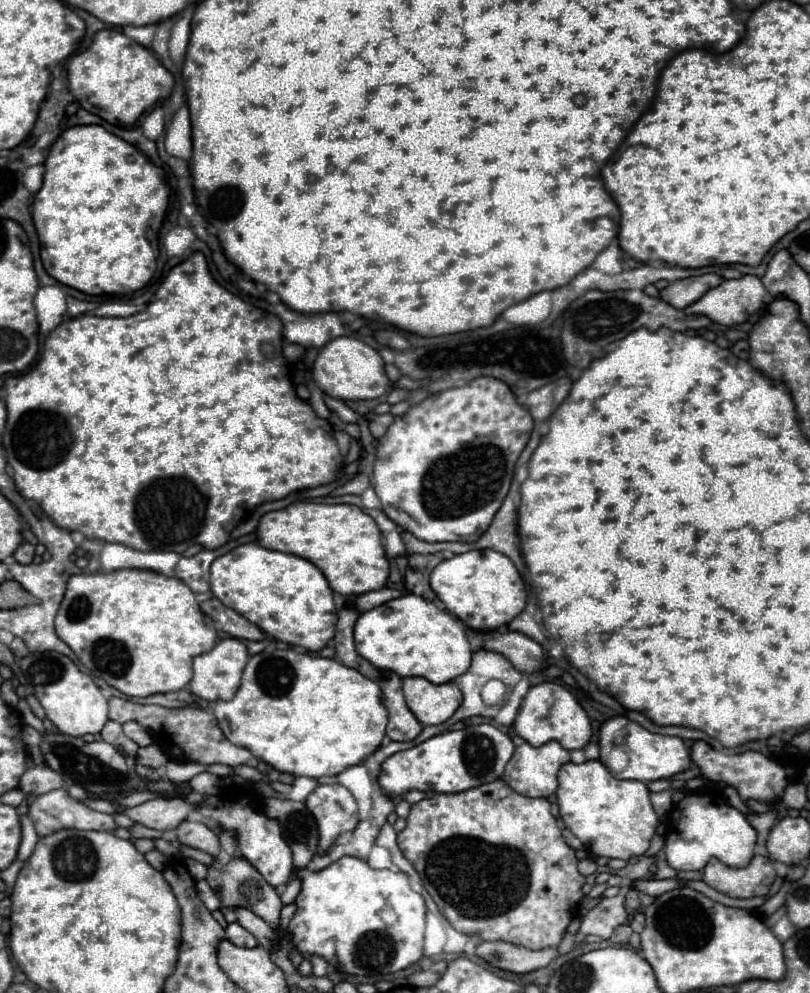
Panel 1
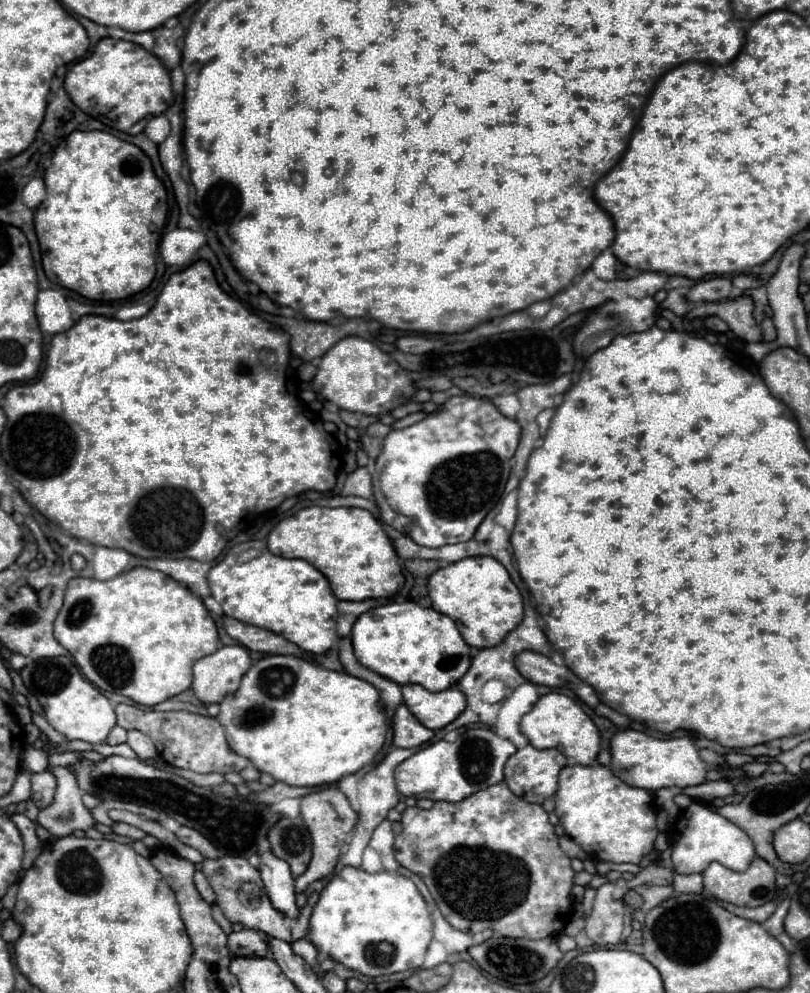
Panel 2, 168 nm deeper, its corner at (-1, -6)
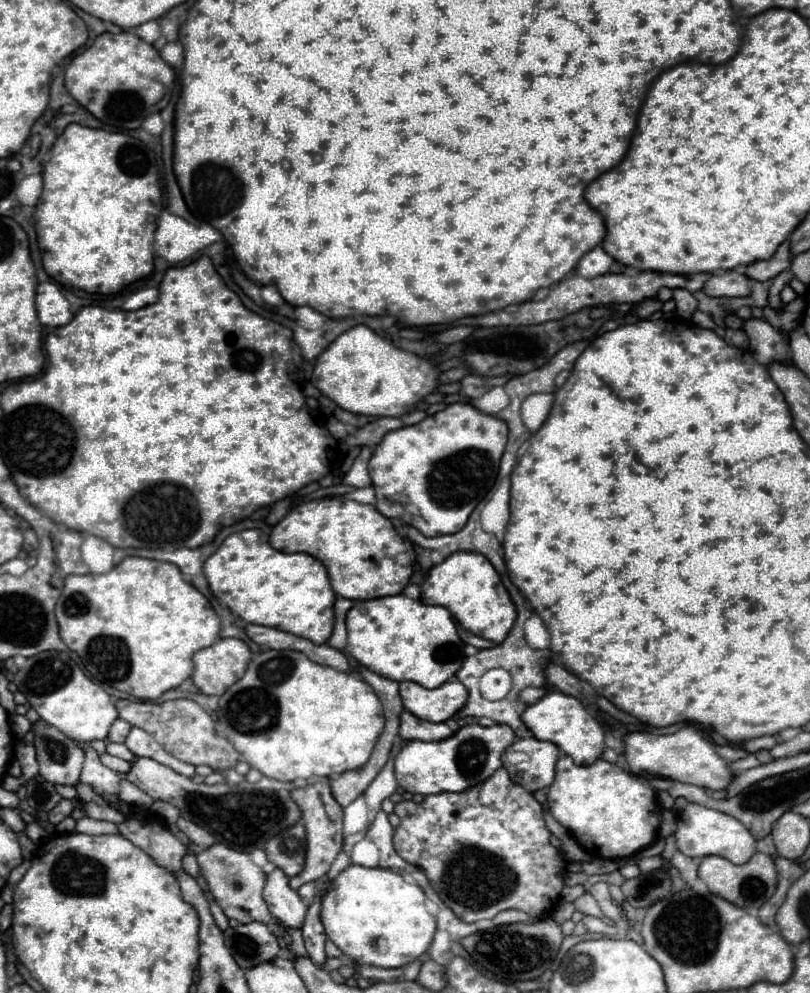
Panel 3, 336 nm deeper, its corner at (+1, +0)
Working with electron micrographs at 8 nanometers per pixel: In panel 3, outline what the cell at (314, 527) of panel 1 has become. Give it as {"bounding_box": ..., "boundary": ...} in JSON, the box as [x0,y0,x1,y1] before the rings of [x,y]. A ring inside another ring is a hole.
{"bounding_box":[271,497,413,599],"boundary":[[[345,497],[315,499],[293,507],[271,531],[271,547],[285,553],[309,553],[319,559],[329,573],[331,587],[345,599],[375,599],[399,595],[413,575],[413,545],[399,537],[393,523],[373,505],[363,505]]]}

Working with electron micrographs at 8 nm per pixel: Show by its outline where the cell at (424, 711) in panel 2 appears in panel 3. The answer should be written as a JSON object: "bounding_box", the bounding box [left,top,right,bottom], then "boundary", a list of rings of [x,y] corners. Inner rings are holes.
{"bounding_box":[399,679,467,723],"boundary":[[[451,679],[435,689],[425,689],[413,681],[401,681],[399,695],[403,699],[403,707],[409,713],[433,723],[451,719],[467,701],[465,685],[457,679]]]}

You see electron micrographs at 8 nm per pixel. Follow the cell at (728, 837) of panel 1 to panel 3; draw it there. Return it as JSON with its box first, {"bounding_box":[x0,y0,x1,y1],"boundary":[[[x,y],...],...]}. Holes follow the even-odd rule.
{"bounding_box":[675,803,757,865],"boundary":[[[689,803],[681,811],[675,839],[677,839],[677,849],[687,857],[721,855],[737,865],[747,863],[751,859],[751,855],[755,853],[755,843],[757,843],[755,837],[749,833],[749,829],[741,821],[737,821],[731,815],[725,815],[721,811],[697,805],[697,803]]]}

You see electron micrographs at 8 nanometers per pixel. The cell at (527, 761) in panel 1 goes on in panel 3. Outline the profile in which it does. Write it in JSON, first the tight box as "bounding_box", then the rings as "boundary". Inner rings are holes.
{"bounding_box":[503,737,559,793],"boundary":[[[535,737],[517,739],[503,755],[503,767],[515,783],[521,783],[529,793],[545,789],[555,779],[555,763],[559,749],[549,741]]]}

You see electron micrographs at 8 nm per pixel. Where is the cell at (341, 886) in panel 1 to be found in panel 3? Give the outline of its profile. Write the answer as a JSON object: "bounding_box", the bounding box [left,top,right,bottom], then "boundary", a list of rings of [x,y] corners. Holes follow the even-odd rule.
{"bounding_box":[321,865,437,967],"boundary":[[[349,865],[323,897],[321,921],[327,937],[355,963],[375,967],[403,967],[419,959],[431,945],[437,923],[425,909],[425,893],[391,869]]]}

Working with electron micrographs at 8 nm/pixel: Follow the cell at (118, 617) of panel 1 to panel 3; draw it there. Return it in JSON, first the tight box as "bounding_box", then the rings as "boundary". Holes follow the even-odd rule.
{"bounding_box":[55,533,221,701],"boundary":[[[89,533],[83,535],[81,559],[91,573],[67,575],[55,609],[59,635],[63,643],[81,657],[93,679],[125,691],[137,699],[155,701],[165,691],[179,687],[185,679],[191,677],[193,653],[213,645],[219,639],[221,619],[211,607],[209,599],[183,579],[177,565],[143,557],[125,557],[119,565],[113,567],[113,553],[115,549],[107,541]]]}

